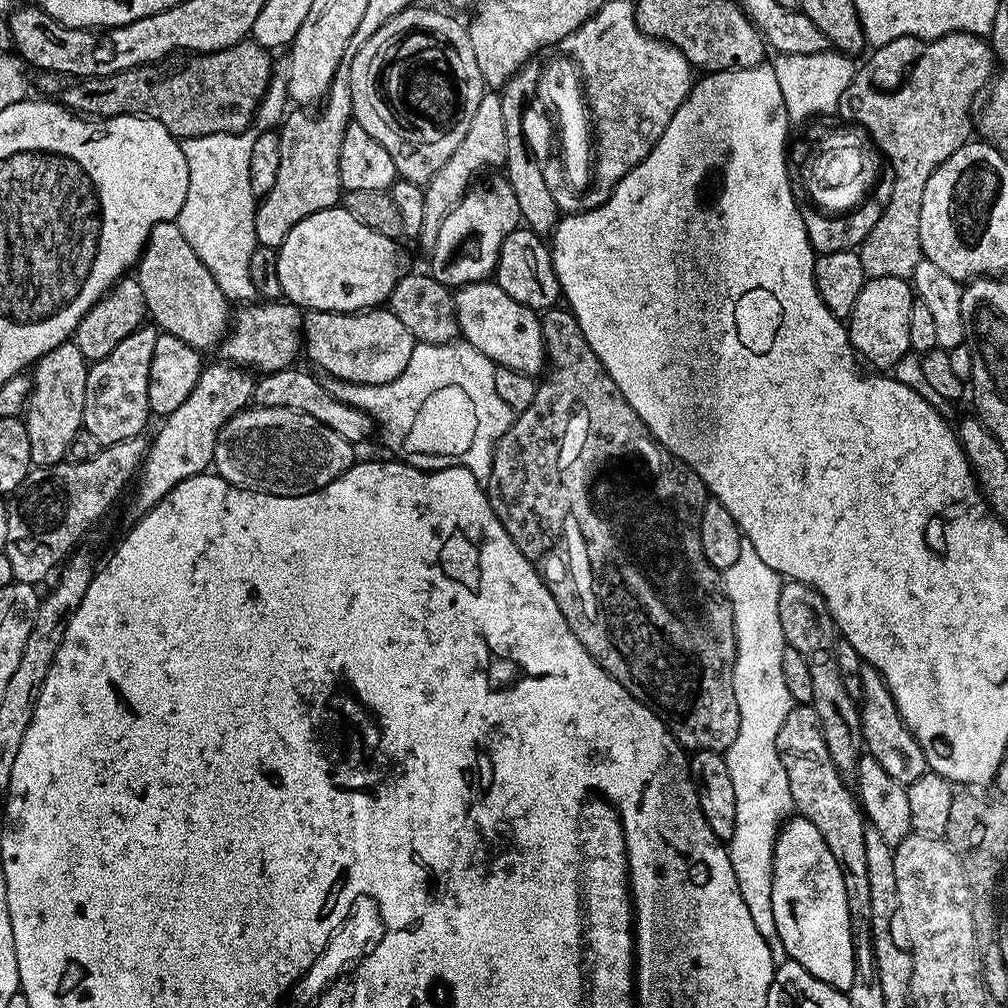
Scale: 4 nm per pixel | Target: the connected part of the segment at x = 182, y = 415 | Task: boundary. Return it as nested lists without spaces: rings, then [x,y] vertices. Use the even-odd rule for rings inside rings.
[[[227,362],[212,364],[203,369],[198,378],[198,386],[190,390],[190,398],[174,410],[174,414],[163,417],[160,433],[150,440],[150,447],[145,455],[142,469],[135,485],[136,497],[132,500],[132,508],[136,514],[148,512],[178,482],[191,476],[207,473],[214,464],[216,436],[222,426],[237,412],[243,412],[253,403],[256,395],[257,377],[249,369]]]

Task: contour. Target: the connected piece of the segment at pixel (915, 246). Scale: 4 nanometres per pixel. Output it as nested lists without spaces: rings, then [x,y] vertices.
[[[951,32],[937,40],[903,36],[894,42],[886,42],[871,54],[873,56],[864,65],[861,63],[857,67],[850,86],[846,86],[838,112],[839,115],[853,116],[865,129],[860,128],[868,136],[872,135],[873,142],[888,159],[887,167],[894,174],[894,190],[890,193],[890,202],[886,202],[886,210],[882,210],[882,218],[878,218],[874,230],[866,234],[858,251],[865,277],[908,280],[922,258],[918,222],[922,218],[922,194],[926,194],[926,182],[930,182],[930,174],[934,174],[954,150],[969,143],[971,136],[968,135],[974,132],[974,109],[993,79],[998,61],[992,55],[991,43],[985,37],[969,32]]]

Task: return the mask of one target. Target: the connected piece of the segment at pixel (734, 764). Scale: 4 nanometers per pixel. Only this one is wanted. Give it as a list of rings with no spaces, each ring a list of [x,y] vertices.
[[[745,539],[742,550],[738,550],[738,559],[734,561],[734,566],[725,568],[722,572],[724,595],[728,597],[736,623],[736,661],[732,667],[732,681],[740,719],[738,738],[734,738],[726,753],[730,778],[734,782],[734,834],[726,841],[726,847],[730,866],[734,866],[734,878],[738,878],[738,891],[742,893],[742,902],[746,902],[746,910],[750,910],[750,919],[758,934],[766,938],[766,946],[770,946],[770,958],[775,965],[784,964],[789,958],[786,946],[782,946],[782,938],[778,938],[778,925],[774,923],[774,846],[784,821],[794,812],[790,782],[786,778],[786,770],[776,749],[778,730],[782,730],[782,722],[786,722],[786,714],[790,714],[794,706],[790,690],[786,690],[786,678],[782,674],[782,650],[786,645],[782,622],[778,618],[781,583],[782,577],[770,570],[770,566],[766,566],[762,558],[758,558],[758,550],[754,550],[754,546],[750,546],[750,542]]]

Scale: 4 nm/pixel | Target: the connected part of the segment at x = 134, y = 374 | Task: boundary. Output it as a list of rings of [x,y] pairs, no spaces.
[[[141,326],[138,330],[134,330],[134,334],[126,334],[126,338],[122,338],[122,342],[118,342],[118,346],[114,346],[114,350],[110,350],[110,354],[106,354],[106,358],[95,361],[89,367],[86,374],[86,406],[84,407],[84,426],[83,429],[94,434],[98,438],[101,446],[109,444],[117,444],[118,442],[126,442],[126,438],[134,438],[141,435],[145,431],[144,427],[147,426],[148,420],[150,421],[150,358],[154,358],[154,342],[156,341],[158,332],[155,327]]]

